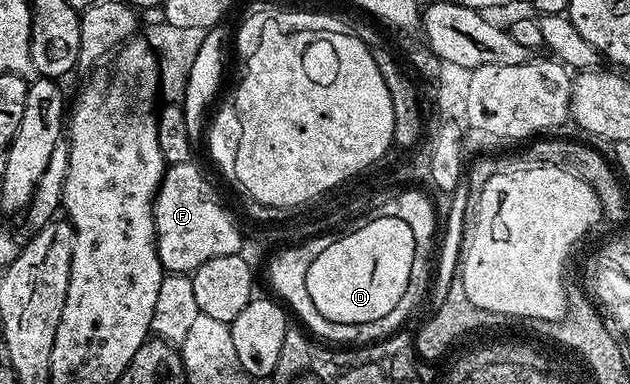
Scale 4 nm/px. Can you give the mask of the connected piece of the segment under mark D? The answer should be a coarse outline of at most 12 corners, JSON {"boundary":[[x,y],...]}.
{"boundary":[[373,222],[324,250],[307,288],[327,320],[387,316],[413,238]]}

